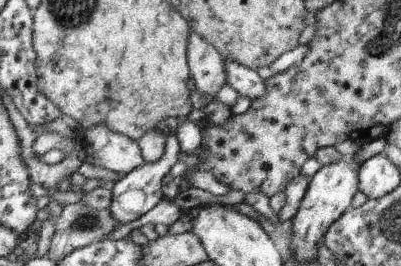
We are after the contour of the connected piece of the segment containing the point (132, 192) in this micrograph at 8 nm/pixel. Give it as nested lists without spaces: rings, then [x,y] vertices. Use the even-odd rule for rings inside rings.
[[[168,133],[164,155],[156,163],[136,168],[134,171],[127,173],[120,181],[110,185],[113,192],[109,210],[118,225],[129,224],[134,220],[140,219],[164,199],[162,179],[178,163],[179,153],[180,146],[175,133]]]

